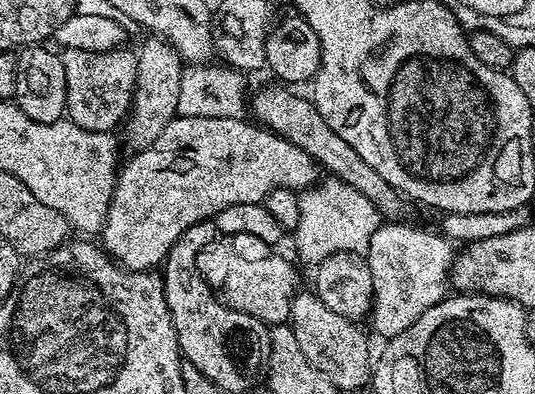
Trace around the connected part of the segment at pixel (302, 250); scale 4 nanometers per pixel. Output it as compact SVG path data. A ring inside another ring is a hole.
M343 187L343 196L335 195L332 199L319 190L308 189L301 195L302 202L306 204L305 214L294 232L295 247L300 257L310 265L318 265L338 251L366 252L371 238L381 225L381 216L373 201L352 187Z

